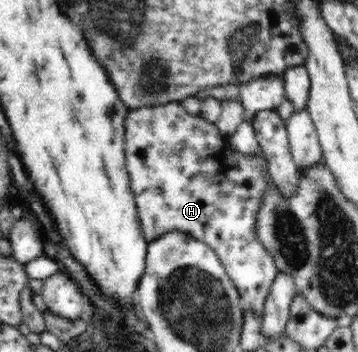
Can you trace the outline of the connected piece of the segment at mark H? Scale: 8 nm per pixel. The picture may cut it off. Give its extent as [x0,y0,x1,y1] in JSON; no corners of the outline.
[124,101,279,317]

